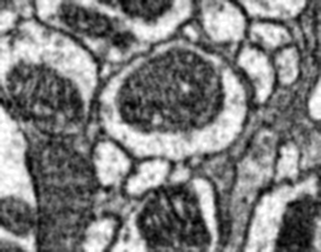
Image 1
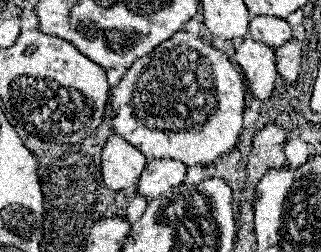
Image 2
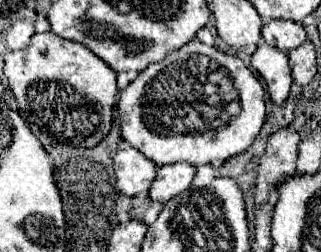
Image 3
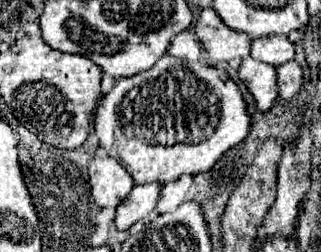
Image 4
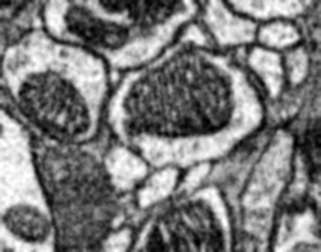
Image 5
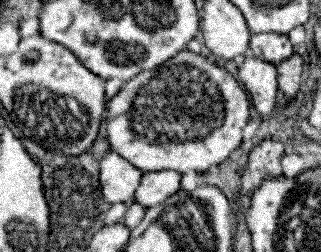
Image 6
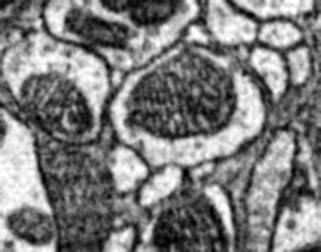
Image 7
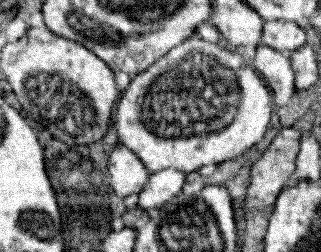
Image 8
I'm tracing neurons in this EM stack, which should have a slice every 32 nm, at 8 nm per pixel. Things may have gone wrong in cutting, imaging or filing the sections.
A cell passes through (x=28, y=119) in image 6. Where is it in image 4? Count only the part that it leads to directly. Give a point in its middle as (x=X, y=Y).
(x=54, y=94)

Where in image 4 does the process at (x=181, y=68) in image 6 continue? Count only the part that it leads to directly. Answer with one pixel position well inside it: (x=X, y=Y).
(x=181, y=118)

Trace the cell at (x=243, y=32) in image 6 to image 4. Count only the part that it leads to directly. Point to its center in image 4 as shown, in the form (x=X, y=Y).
(x=222, y=44)

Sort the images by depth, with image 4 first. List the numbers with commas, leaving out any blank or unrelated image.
4, 5, 7, 8, 1, 3, 2, 6

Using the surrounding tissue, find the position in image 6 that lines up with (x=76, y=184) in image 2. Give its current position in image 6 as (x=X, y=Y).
(x=75, y=196)

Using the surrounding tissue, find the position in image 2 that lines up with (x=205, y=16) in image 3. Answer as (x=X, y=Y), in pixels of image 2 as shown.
(x=191, y=6)

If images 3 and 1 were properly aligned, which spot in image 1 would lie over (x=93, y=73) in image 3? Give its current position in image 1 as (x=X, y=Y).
(x=78, y=63)

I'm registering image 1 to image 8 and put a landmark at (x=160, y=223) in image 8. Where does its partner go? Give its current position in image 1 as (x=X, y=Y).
(x=141, y=213)

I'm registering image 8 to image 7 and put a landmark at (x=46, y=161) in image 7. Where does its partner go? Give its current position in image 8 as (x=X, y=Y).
(x=46, y=160)

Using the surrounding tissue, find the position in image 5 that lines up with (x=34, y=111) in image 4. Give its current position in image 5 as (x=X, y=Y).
(x=42, y=106)

